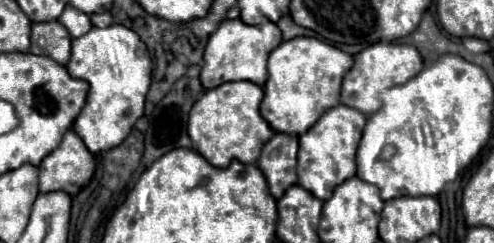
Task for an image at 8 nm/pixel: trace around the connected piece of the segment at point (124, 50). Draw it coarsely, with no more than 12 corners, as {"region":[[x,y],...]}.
{"region":[[125,25],[73,39],[67,71],[89,83],[73,129],[113,149],[143,115],[147,45]]}

